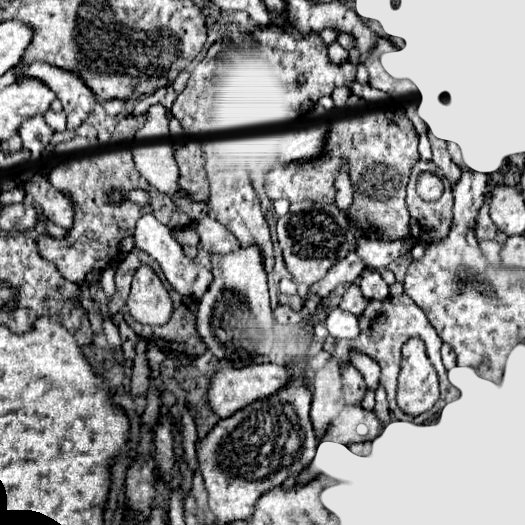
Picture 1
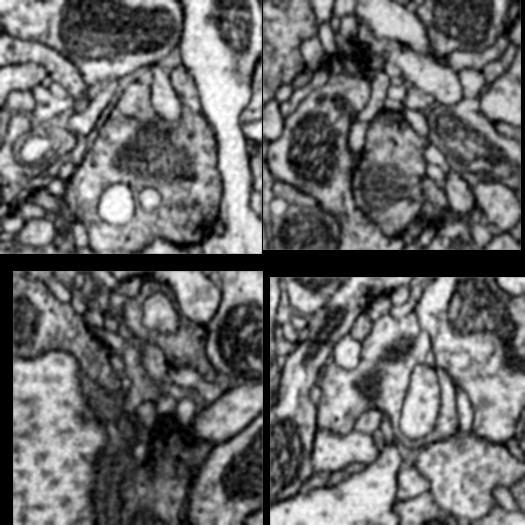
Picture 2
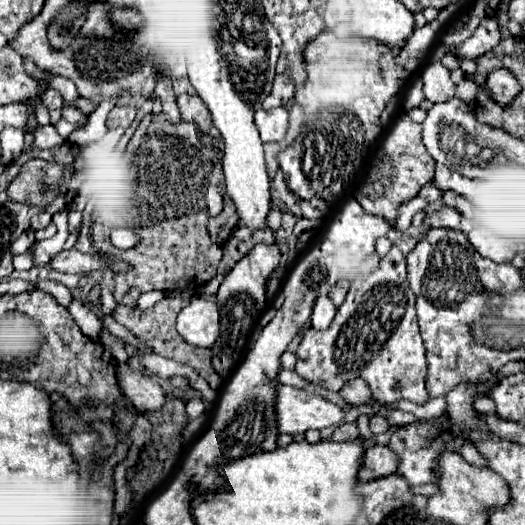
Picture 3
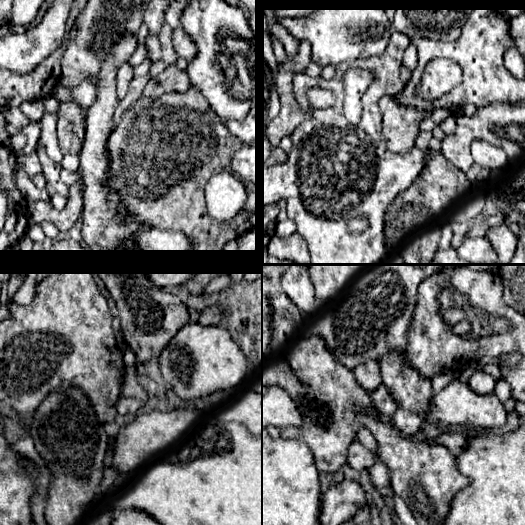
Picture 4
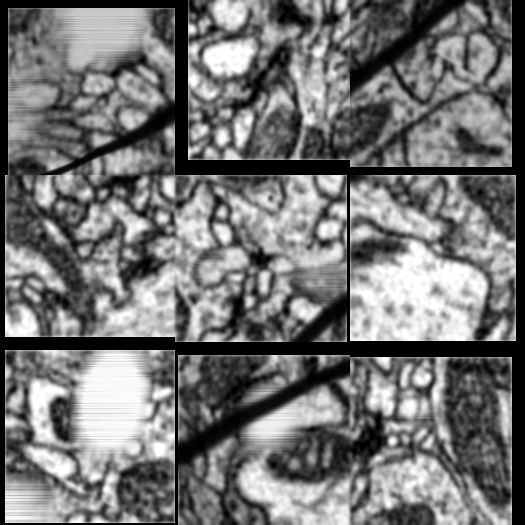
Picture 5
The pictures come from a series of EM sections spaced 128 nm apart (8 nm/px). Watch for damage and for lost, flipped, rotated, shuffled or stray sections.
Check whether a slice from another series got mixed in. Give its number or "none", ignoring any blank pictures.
none

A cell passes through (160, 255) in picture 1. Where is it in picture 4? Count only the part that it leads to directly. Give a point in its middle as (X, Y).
(202, 358)

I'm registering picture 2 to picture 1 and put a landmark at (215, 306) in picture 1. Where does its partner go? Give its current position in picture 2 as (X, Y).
(229, 328)

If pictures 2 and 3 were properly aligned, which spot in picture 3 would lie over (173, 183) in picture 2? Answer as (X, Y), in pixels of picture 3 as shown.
(188, 214)

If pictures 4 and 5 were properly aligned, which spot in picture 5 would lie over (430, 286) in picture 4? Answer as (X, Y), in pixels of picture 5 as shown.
(430, 108)

